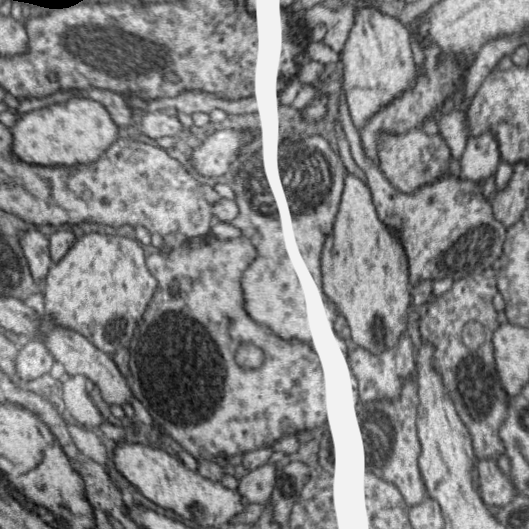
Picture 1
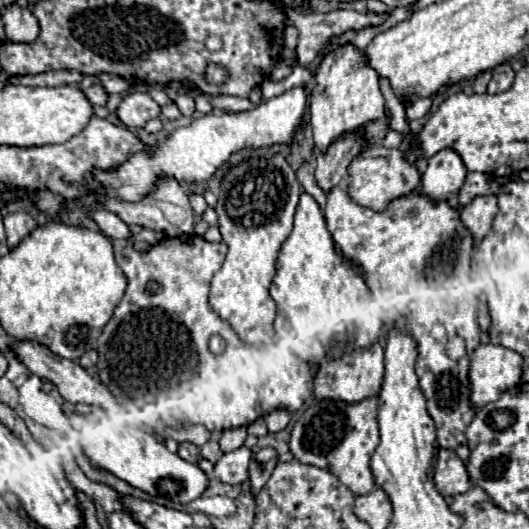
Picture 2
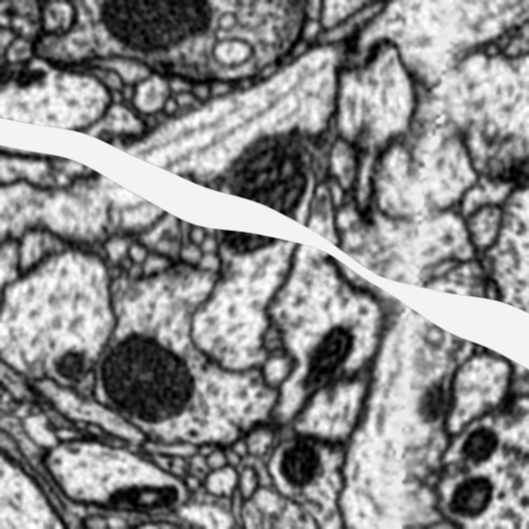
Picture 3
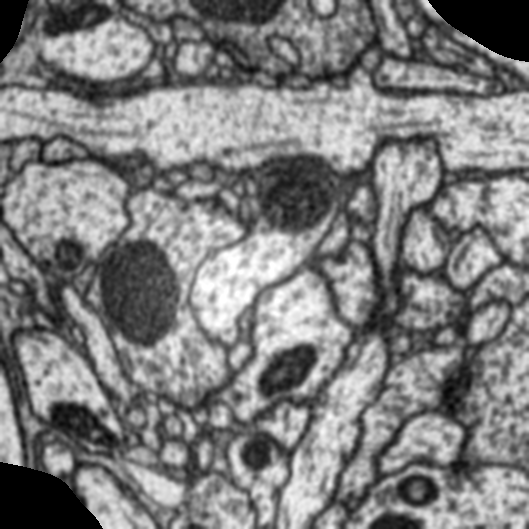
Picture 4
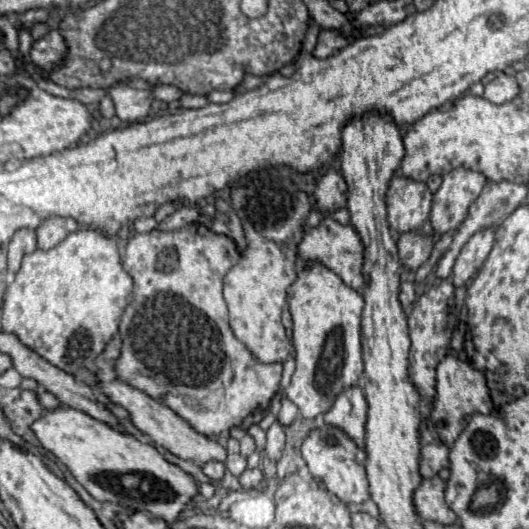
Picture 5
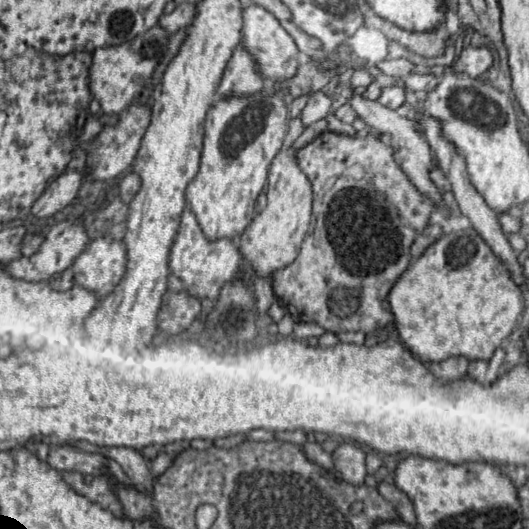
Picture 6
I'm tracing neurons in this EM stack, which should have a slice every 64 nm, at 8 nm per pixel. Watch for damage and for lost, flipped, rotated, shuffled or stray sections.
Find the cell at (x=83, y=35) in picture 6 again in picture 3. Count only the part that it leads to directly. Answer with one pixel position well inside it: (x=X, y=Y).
(x=527, y=476)

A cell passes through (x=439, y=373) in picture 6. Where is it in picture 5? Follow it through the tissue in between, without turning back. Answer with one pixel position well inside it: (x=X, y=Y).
(x=57, y=229)

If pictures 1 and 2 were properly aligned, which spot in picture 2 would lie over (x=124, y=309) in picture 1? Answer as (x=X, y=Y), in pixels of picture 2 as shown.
(x=90, y=310)

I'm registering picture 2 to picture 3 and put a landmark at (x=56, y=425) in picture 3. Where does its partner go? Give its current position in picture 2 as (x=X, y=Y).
(x=61, y=405)

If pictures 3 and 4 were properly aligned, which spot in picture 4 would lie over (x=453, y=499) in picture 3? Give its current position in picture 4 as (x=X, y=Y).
(x=372, y=528)

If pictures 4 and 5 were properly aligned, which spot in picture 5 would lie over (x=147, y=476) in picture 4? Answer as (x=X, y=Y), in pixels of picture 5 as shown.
(x=231, y=507)

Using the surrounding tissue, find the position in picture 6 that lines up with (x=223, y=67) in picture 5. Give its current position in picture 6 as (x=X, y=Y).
(x=256, y=462)

